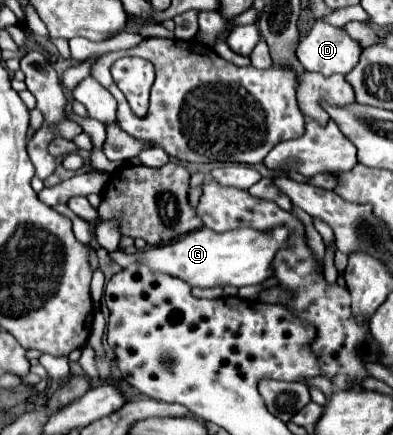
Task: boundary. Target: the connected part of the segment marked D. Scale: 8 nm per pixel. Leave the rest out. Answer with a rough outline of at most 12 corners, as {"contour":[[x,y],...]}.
{"contour":[[314,20],[298,44],[302,68],[348,74],[362,50],[344,28]]}

